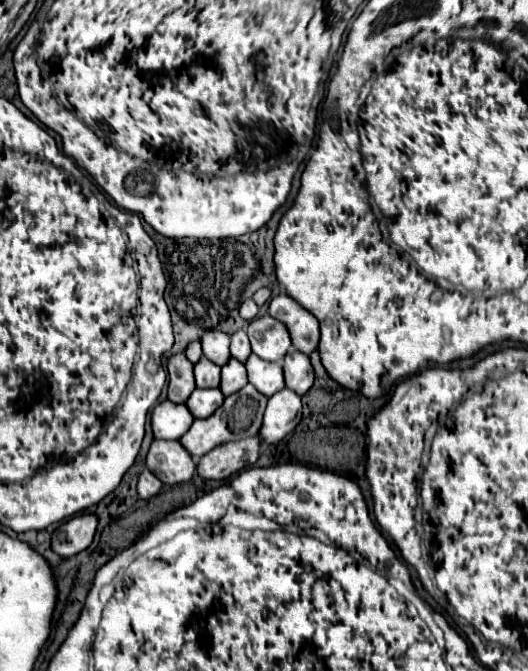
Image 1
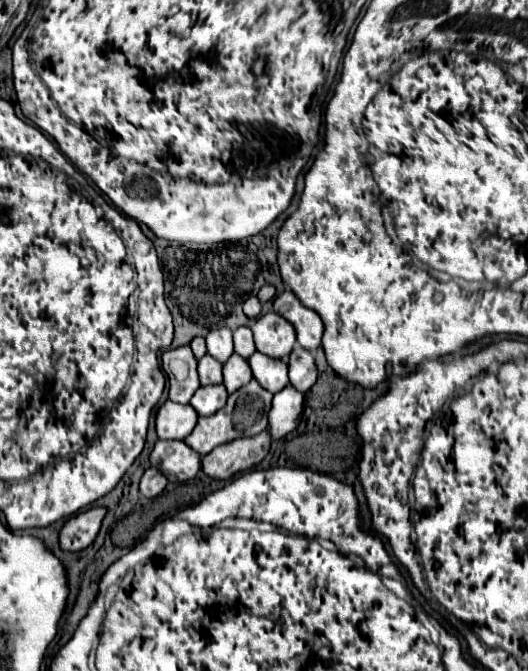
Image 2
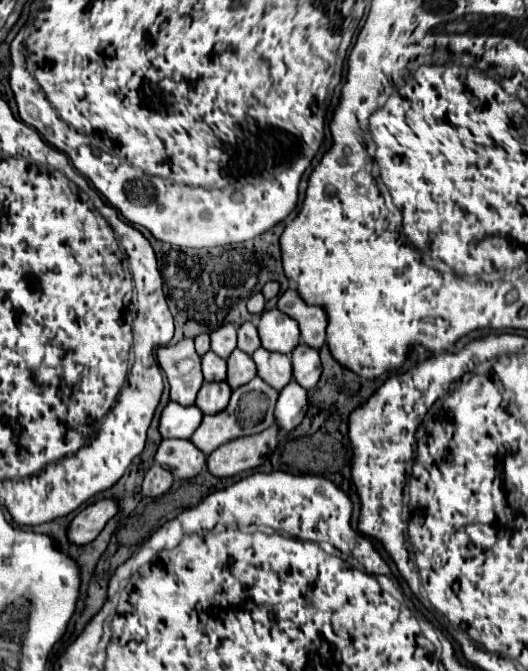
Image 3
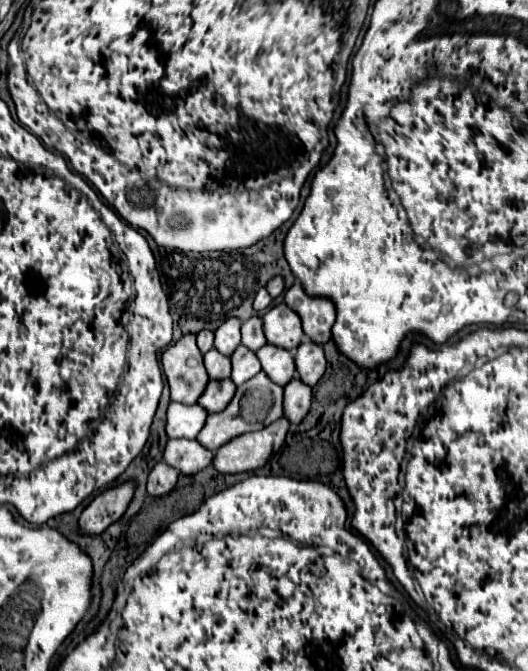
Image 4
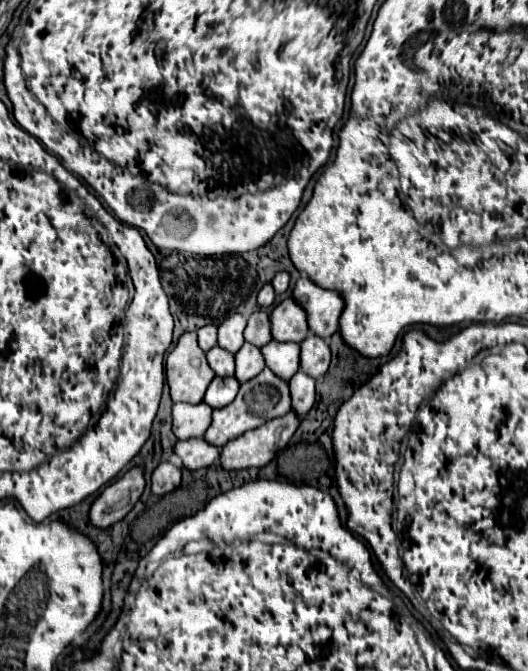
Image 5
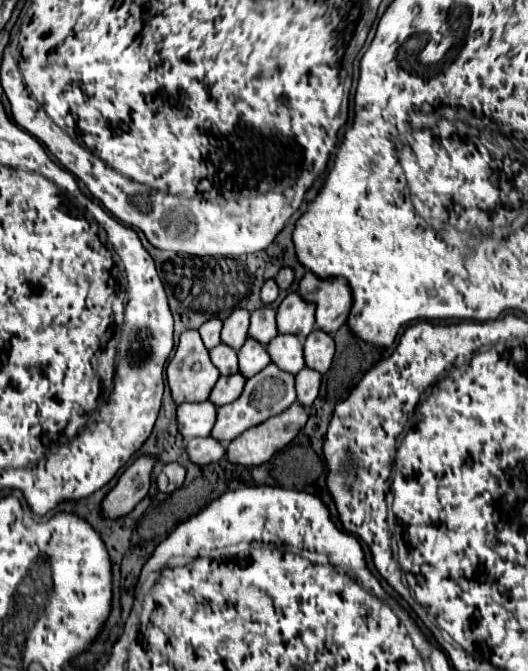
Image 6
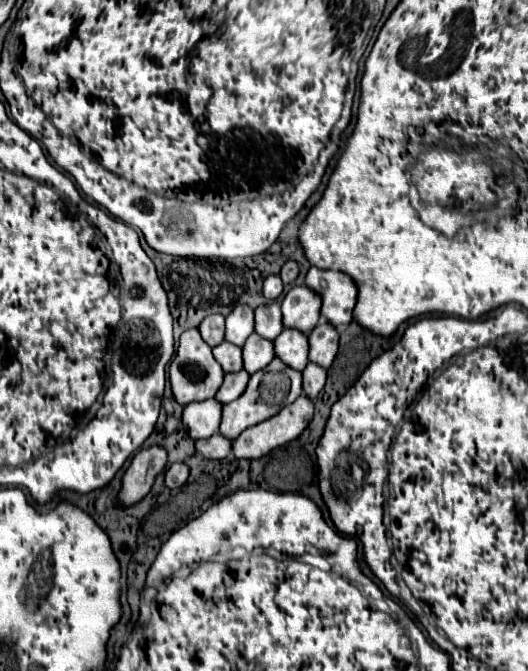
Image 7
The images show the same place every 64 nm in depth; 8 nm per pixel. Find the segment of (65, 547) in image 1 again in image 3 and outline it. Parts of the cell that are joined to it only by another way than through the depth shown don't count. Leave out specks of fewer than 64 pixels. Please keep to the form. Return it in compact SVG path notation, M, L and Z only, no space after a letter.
M118 498L96 500L94 504L84 508L72 520L70 530L68 530L70 542L74 542L74 544L88 544L88 542L92 542L104 530L108 520L112 520L118 512L120 512Z

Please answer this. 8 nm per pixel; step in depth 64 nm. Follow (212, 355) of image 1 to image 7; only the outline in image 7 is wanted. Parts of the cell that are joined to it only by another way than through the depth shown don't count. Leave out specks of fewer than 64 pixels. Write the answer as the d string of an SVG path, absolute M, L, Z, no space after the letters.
M236 306L232 314L226 316L226 340L244 346L246 338L254 332L254 310L250 306Z

